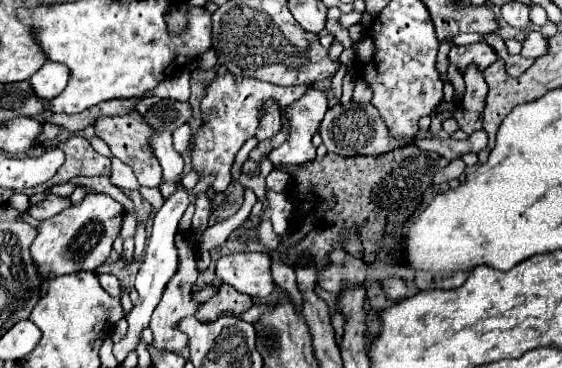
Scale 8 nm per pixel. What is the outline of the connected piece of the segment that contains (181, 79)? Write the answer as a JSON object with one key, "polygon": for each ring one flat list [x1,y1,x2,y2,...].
{"polygon":[[185,68,183,72,169,76,167,80,163,80,163,84,159,84,155,90,147,92,143,96,143,100,139,102,137,112,143,114,147,108,151,108,151,104,163,100,163,98,171,98,171,100,189,100,191,96,191,86,189,86,189,78,191,78,191,70]]}

